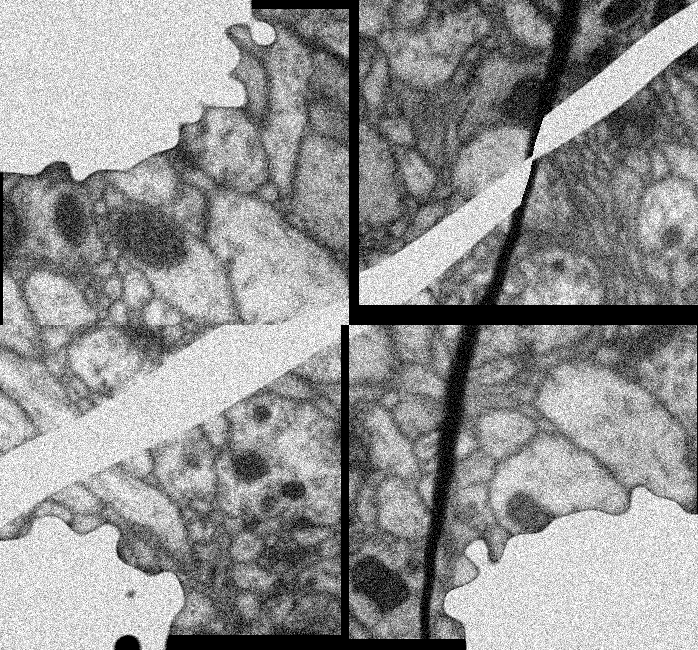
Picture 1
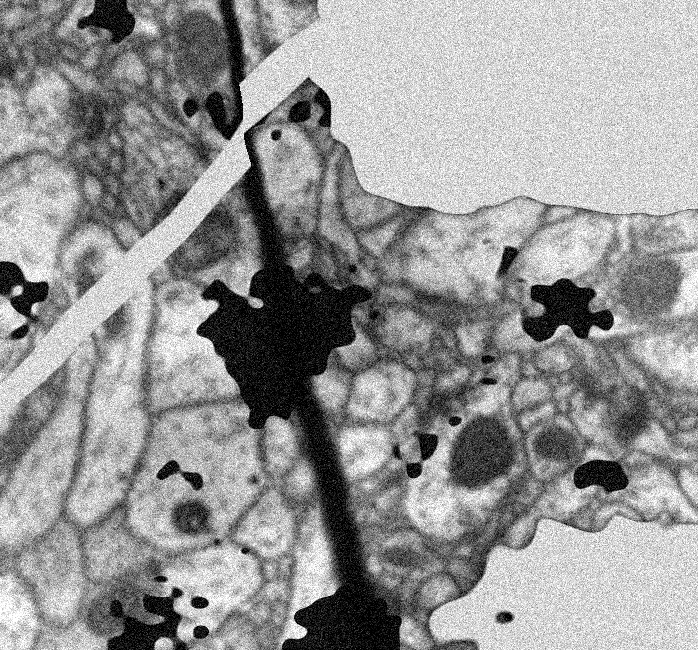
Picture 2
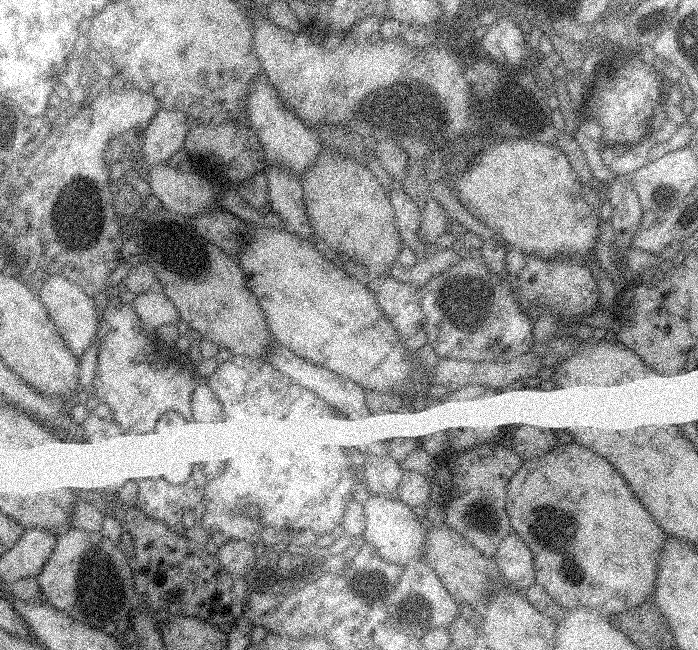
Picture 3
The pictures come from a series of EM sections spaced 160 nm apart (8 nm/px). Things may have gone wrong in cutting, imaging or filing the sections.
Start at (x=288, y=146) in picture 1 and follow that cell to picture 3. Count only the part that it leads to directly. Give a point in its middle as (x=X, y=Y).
(x=285, y=193)

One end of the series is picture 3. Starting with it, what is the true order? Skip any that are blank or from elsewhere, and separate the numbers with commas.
3, 1, 2

